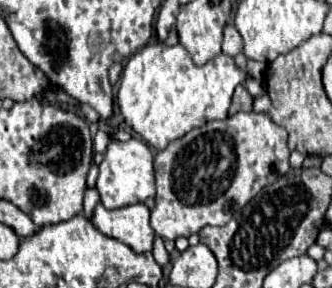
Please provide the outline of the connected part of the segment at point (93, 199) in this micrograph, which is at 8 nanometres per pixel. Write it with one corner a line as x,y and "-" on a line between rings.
95,187
87,189
87,191
85,191
85,203
83,203
83,213
85,213
85,217
91,217
91,213
93,213
93,209
95,209
97,203
99,203
99,191
97,191

